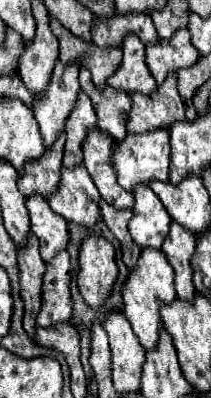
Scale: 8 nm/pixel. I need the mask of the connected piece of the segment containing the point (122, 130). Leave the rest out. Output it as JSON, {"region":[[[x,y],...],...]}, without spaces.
{"region":[[[80,69],[80,85],[82,91],[90,97],[92,107],[98,115],[98,127],[110,135],[114,141],[124,141],[126,137],[126,119],[132,109],[130,95],[124,95],[122,91],[98,91],[88,75],[88,69]]]}

